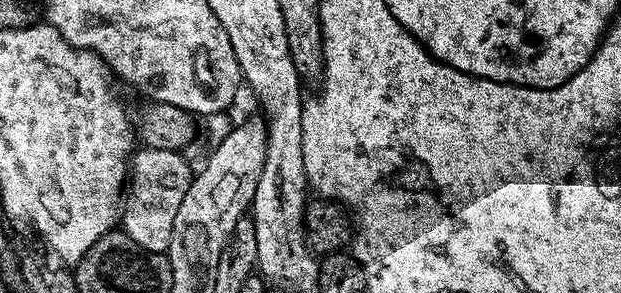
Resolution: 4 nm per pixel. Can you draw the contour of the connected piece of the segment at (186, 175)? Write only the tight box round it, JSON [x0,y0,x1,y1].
[120,146,194,254]

